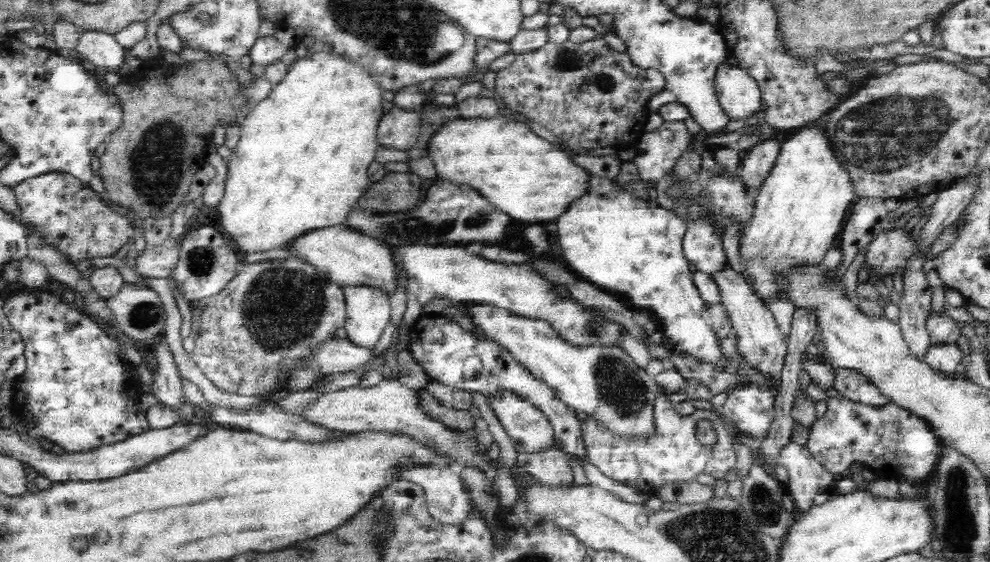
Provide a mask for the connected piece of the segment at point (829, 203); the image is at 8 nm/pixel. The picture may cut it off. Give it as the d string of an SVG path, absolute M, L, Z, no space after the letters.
M820 121L800 126L783 138L774 166L768 173L756 195L752 218L739 240L739 251L755 284L753 292L761 299L762 296L778 295L778 289L774 285L774 272L792 266L820 264L823 261L824 255L836 242L836 236L844 222L844 214L858 200L852 187L852 179L839 158L836 158L835 150L832 150L826 134L826 127Z

